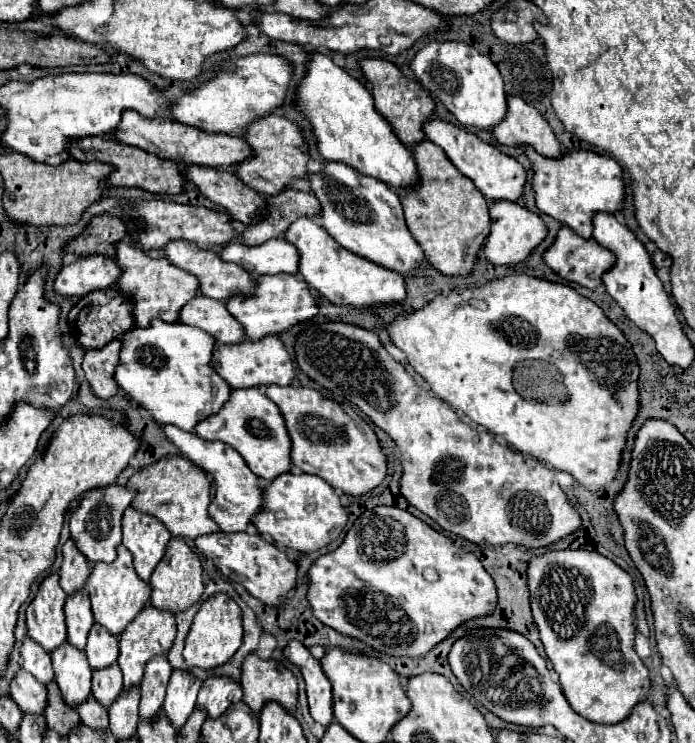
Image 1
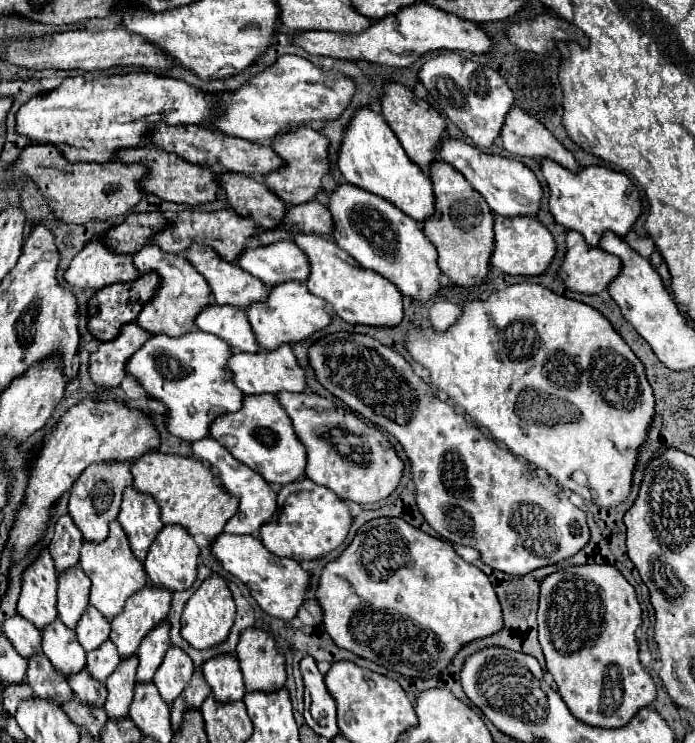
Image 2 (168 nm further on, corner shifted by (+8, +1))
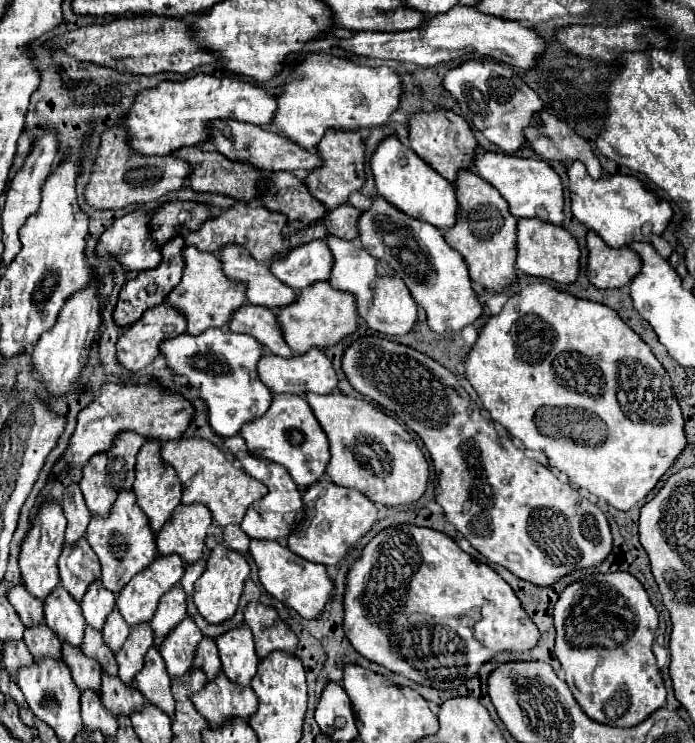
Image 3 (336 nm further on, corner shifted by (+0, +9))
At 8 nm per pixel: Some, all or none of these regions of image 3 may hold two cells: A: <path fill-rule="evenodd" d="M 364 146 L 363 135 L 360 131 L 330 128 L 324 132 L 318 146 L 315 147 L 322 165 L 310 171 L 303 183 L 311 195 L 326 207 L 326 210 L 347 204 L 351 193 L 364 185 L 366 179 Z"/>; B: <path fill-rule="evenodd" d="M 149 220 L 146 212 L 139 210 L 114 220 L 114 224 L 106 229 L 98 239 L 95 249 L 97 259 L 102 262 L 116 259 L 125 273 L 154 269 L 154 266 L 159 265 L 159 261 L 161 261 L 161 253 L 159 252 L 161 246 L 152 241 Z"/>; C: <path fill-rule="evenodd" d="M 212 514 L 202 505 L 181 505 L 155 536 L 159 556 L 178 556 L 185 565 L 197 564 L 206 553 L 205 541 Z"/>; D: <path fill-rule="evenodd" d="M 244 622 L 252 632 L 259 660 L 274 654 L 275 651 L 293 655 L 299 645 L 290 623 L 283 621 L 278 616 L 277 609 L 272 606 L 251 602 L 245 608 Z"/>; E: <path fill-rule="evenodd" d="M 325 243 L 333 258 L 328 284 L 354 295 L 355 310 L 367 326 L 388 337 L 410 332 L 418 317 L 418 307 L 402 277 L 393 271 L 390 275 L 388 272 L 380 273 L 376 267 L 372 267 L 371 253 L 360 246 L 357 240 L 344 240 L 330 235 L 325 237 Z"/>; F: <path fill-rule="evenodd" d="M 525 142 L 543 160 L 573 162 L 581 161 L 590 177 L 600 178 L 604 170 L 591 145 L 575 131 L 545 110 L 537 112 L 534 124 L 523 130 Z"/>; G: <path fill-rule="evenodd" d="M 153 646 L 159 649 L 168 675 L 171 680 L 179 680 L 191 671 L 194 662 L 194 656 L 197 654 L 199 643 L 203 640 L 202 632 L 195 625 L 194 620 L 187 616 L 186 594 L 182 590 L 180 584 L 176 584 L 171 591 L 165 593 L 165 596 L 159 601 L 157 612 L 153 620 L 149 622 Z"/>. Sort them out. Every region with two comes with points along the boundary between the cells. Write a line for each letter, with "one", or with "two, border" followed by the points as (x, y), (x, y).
A: one
B: one
C: one
D: one
E: one
F: one
G: two, border (187, 617), (165, 638), (159, 650)

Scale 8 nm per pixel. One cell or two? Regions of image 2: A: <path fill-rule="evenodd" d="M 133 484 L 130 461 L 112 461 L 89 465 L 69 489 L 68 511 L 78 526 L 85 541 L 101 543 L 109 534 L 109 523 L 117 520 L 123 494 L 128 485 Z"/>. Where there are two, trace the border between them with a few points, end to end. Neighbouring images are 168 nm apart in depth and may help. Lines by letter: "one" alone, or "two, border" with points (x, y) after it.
A: one

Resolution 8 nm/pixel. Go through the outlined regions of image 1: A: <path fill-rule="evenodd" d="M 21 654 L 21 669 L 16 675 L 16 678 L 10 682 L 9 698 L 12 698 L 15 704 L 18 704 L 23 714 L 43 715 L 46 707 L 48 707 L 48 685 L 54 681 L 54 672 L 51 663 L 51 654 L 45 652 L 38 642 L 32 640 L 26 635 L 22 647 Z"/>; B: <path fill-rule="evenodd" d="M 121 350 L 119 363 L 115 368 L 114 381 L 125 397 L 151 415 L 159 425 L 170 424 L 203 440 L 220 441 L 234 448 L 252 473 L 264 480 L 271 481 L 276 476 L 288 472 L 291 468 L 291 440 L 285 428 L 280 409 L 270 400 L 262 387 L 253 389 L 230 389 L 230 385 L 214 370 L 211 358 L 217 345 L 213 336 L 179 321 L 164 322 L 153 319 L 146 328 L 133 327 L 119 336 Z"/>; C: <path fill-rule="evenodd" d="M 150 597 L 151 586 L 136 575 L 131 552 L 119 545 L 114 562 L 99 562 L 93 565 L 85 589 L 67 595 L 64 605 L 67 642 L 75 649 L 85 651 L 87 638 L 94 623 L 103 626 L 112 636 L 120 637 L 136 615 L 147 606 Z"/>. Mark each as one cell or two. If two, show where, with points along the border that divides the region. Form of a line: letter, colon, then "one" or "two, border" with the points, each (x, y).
A: two, border (21, 669), (33, 675), (46, 687)
B: two, border (231, 389), (229, 396), (221, 407), (215, 413), (202, 419), (193, 430)
C: two, border (86, 589), (90, 606), (95, 622)

